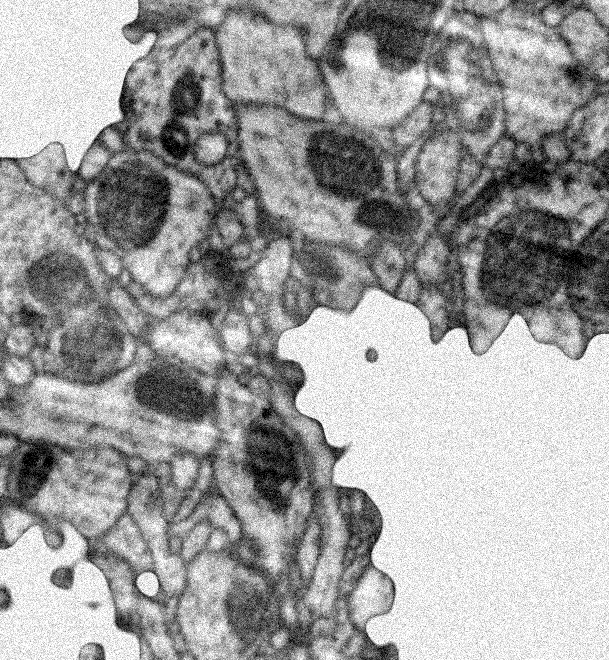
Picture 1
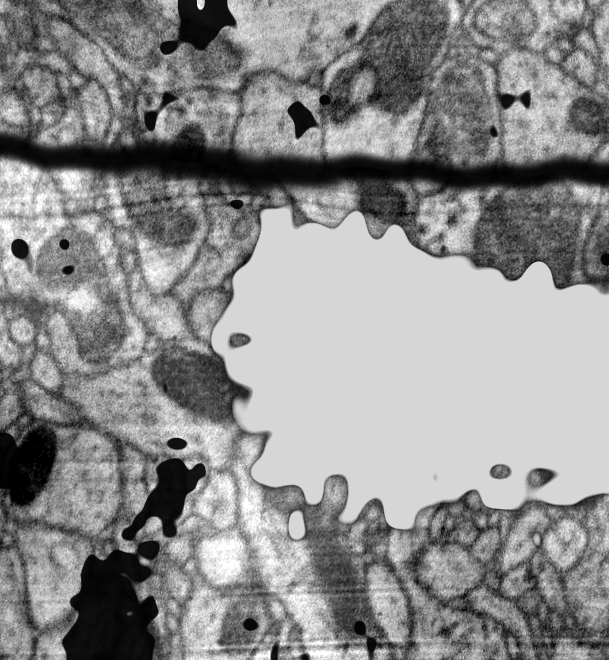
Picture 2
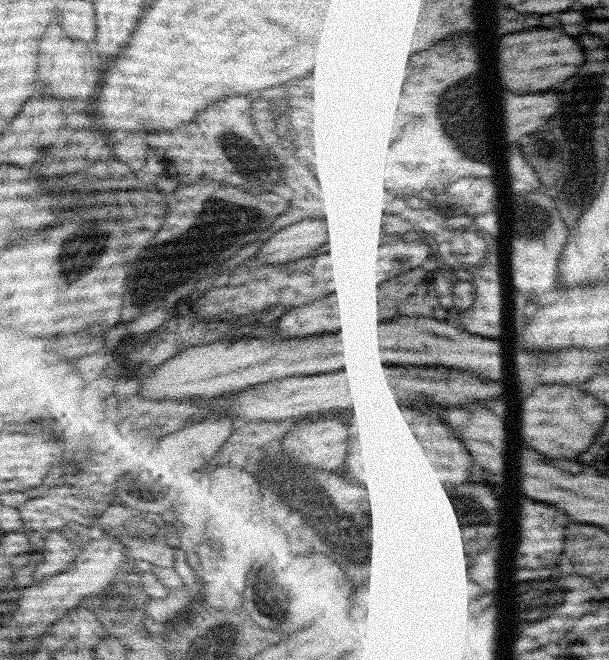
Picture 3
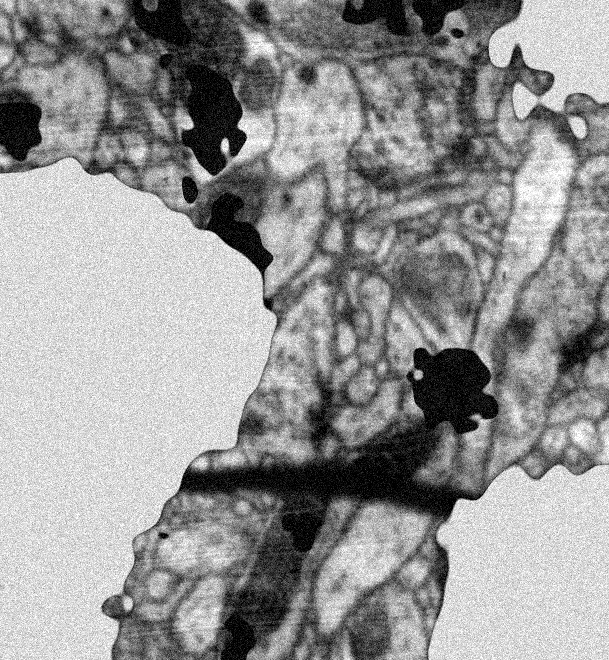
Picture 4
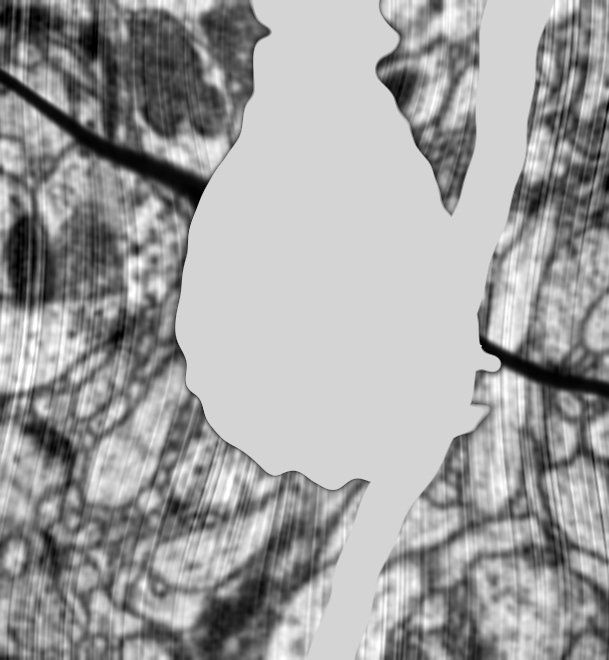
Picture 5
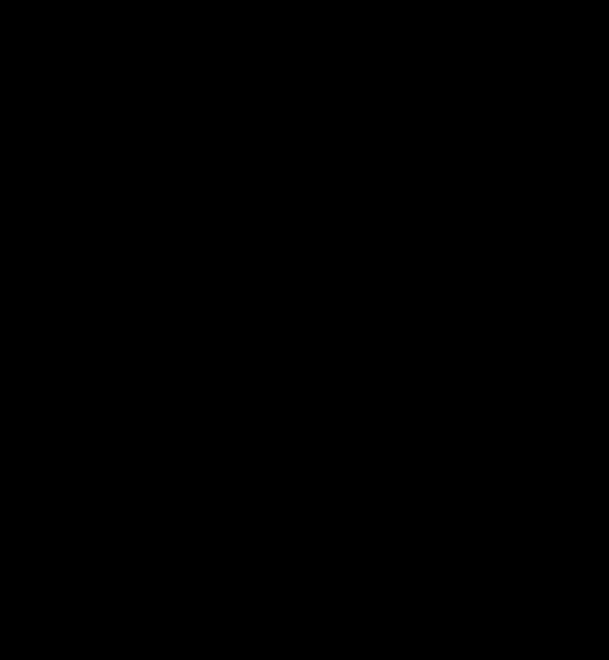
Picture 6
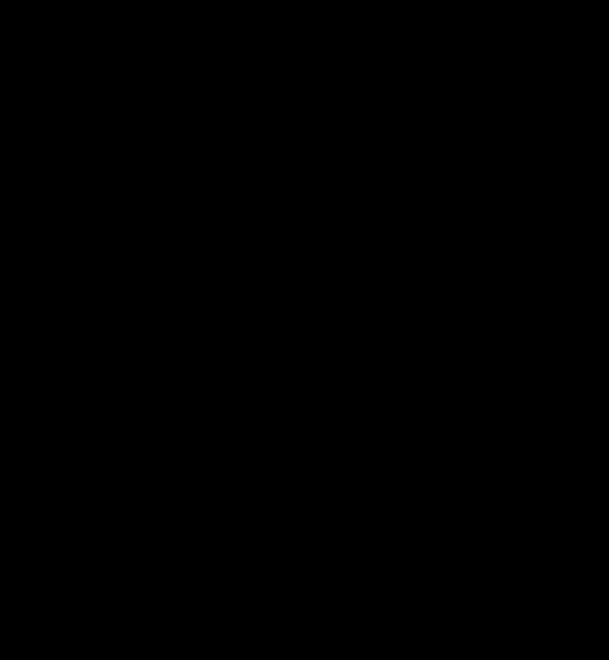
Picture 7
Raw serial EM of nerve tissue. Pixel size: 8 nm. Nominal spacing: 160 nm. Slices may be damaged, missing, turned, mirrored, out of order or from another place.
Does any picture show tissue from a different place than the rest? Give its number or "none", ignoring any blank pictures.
3

